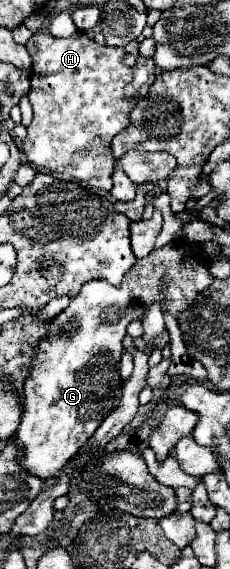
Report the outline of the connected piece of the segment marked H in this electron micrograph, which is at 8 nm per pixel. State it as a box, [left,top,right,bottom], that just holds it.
[22,30,150,192]

